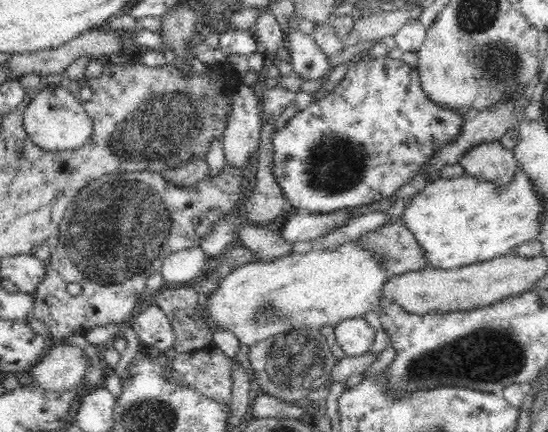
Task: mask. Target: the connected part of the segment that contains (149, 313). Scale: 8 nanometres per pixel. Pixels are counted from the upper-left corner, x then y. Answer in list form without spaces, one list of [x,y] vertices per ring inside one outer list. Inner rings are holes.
[[[153,302],[138,310],[133,319],[133,327],[141,346],[147,350],[166,353],[174,347],[176,335],[171,321],[161,311],[161,307]]]

